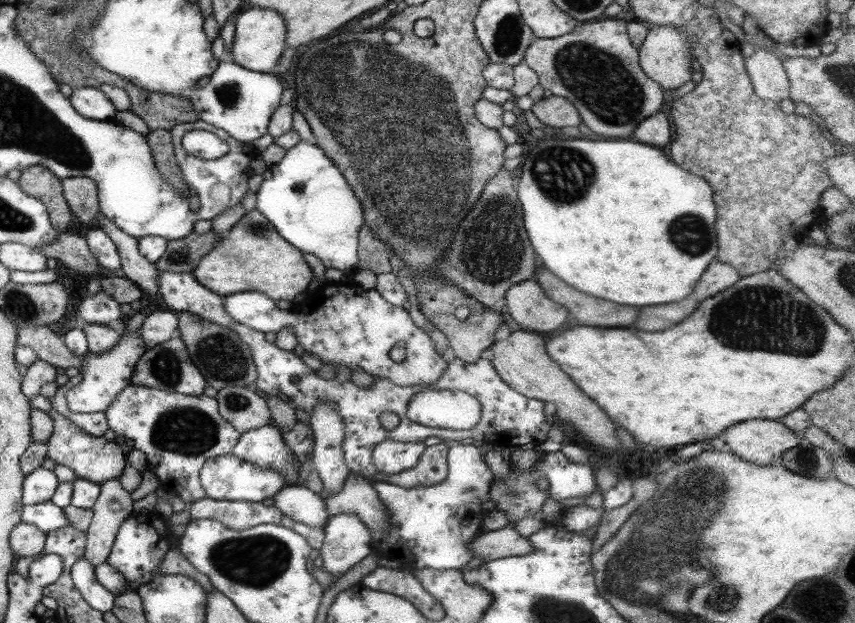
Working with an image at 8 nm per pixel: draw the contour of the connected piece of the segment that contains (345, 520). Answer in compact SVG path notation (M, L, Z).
M337 514L327 518L320 548L322 570L339 578L365 558L373 549L370 530L355 514Z

